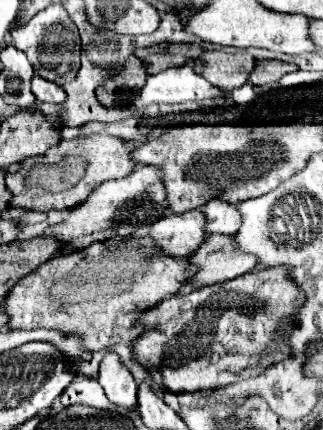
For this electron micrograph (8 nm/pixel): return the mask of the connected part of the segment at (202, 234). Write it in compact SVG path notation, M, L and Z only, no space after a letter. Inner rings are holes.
M202 210L168 214L152 224L150 236L156 240L162 254L186 258L206 240L206 216Z

